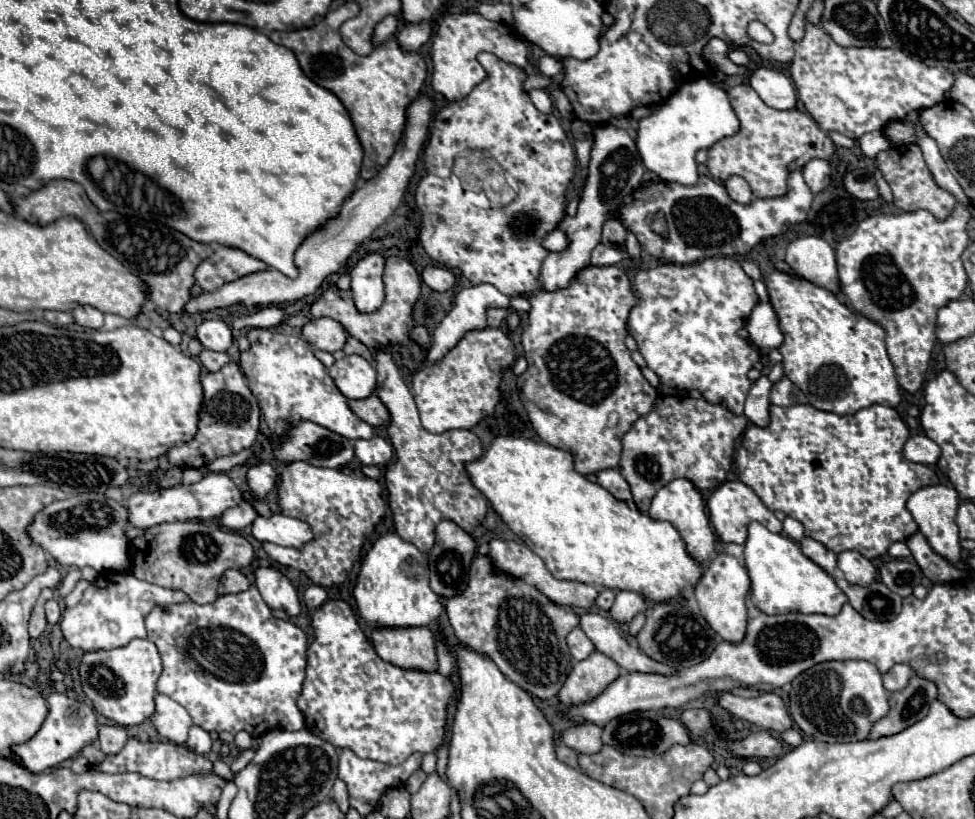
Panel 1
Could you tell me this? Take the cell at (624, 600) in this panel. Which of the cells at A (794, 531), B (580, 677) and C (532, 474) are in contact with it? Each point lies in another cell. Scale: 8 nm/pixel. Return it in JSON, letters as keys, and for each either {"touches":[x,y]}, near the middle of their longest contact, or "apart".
{"A":"apart","B":"apart","C":{"touches":[634,592]}}

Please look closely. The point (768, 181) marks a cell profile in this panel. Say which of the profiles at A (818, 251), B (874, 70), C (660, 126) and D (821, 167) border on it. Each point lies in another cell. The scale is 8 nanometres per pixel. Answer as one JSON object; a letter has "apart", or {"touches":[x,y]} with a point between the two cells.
{"A":"apart","B":{"touches":[816,122]},"C":{"touches":[738,120]},"D":{"touches":[815,157]}}

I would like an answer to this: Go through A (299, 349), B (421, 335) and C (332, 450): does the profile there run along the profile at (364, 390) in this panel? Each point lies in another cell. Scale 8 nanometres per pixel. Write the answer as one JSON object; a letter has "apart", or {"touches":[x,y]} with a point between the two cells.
{"A":{"touches":[335,384]},"B":"apart","C":"apart"}

